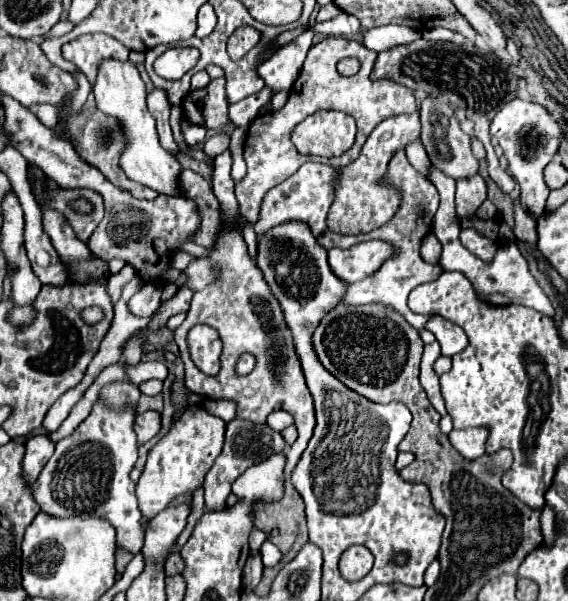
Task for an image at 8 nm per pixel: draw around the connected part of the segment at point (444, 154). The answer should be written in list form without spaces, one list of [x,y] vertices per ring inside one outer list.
[[[424,100],[422,110],[420,110],[420,120],[422,120],[420,140],[428,152],[430,162],[438,170],[444,170],[444,174],[450,174],[450,178],[454,178],[454,180],[468,178],[478,172],[478,160],[474,158],[474,154],[470,150],[470,136],[460,130],[460,124],[454,118],[454,112],[448,102]]]

